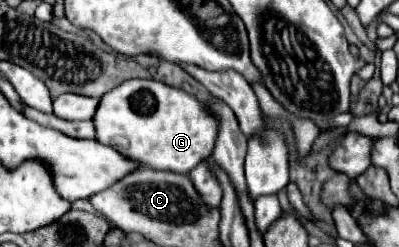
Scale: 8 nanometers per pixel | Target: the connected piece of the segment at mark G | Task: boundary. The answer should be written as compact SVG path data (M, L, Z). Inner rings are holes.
M125 80L109 90L93 116L95 140L151 170L187 174L203 162L215 144L217 120L191 94L159 80Z

